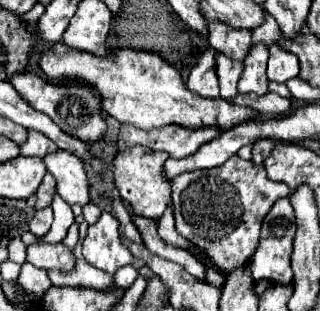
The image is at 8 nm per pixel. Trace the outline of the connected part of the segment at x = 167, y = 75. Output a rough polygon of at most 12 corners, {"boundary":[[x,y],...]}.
{"boundary":[[64,43],[40,67],[82,79],[140,129],[232,129],[250,107],[192,93],[160,55],[96,57]]}

